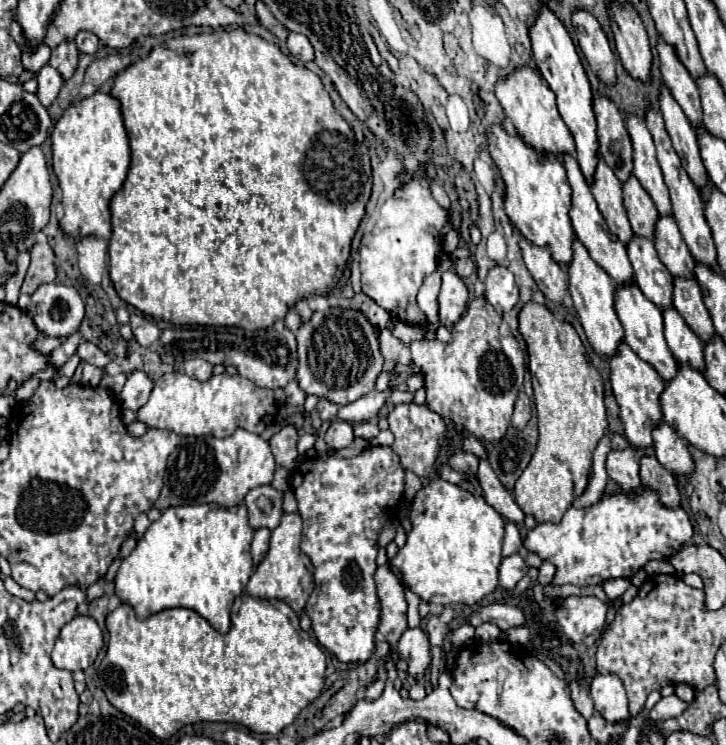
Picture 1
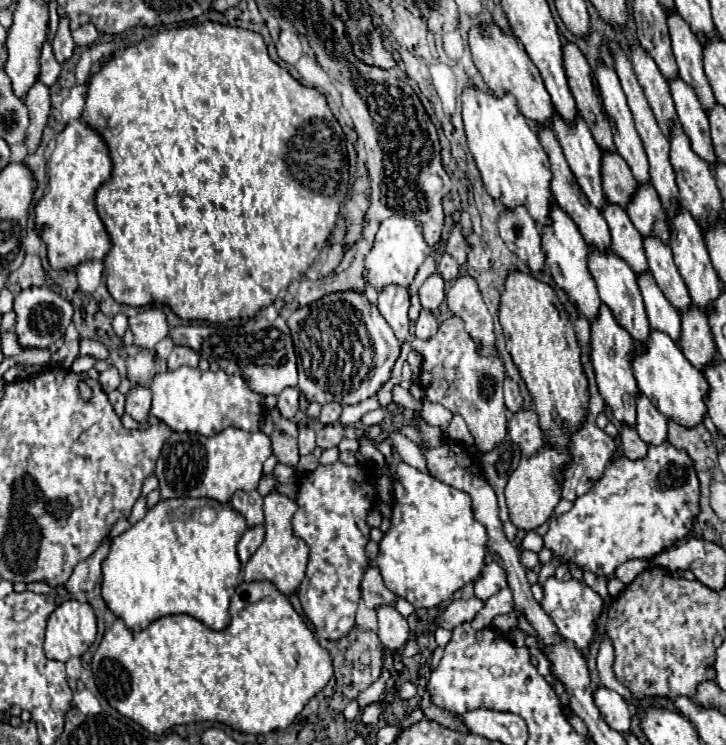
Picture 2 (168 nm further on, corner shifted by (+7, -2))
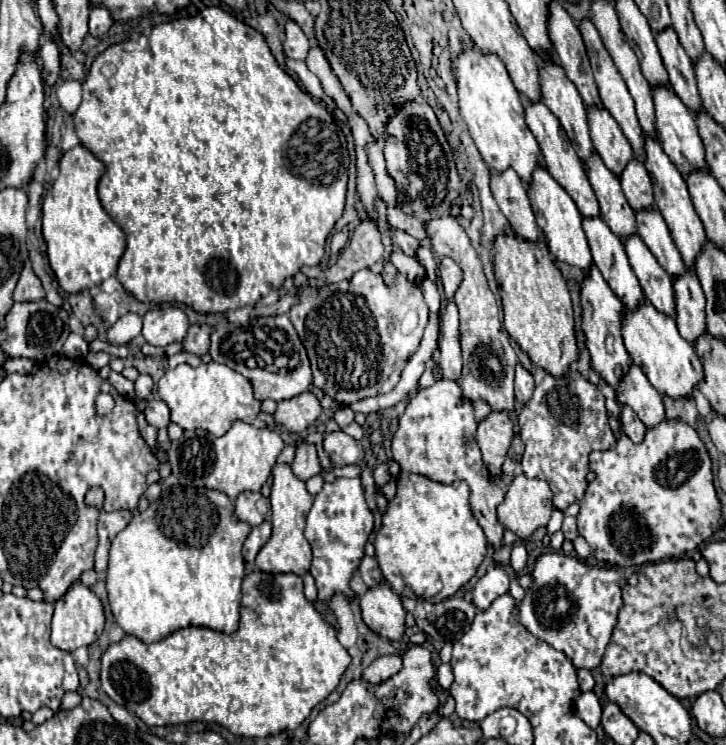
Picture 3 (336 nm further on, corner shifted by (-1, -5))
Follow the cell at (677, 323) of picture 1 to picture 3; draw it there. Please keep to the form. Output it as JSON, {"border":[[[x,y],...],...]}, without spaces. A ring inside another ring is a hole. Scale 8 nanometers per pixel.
{"border":[[[630,234],[624,238],[624,250],[628,254],[630,266],[640,280],[642,292],[646,300],[650,300],[660,312],[668,312],[674,316],[674,300],[672,300],[672,278],[658,264],[656,256],[648,250],[638,234]]]}

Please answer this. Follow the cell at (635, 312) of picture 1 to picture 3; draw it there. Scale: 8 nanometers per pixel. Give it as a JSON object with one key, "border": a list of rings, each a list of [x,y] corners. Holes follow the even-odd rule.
{"border":[[[600,216],[582,218],[582,228],[584,228],[584,234],[586,234],[590,250],[592,250],[592,260],[600,268],[604,280],[610,284],[610,288],[616,292],[616,296],[622,300],[622,304],[626,308],[636,308],[636,304],[640,304],[640,300],[644,300],[644,292],[636,280],[636,274],[632,272],[632,268],[628,264],[628,256],[624,252],[622,240],[608,228],[608,224]]]}

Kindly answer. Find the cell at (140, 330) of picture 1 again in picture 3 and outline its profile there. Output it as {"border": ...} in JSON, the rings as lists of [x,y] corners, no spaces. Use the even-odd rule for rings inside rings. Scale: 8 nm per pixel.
{"border":[[[176,306],[150,310],[144,314],[142,336],[152,346],[168,346],[172,342],[182,342],[188,332],[188,316]]]}

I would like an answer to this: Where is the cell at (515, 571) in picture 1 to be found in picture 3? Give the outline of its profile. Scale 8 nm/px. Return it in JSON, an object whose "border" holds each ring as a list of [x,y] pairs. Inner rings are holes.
{"border":[[[494,566],[472,588],[472,604],[478,610],[486,610],[486,608],[490,608],[494,598],[508,592],[508,586],[510,586],[508,574],[502,568]]]}

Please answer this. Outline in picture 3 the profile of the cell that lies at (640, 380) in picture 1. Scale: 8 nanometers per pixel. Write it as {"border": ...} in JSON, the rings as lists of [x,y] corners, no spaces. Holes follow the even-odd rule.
{"border":[[[592,264],[590,270],[584,276],[584,282],[582,282],[582,288],[580,288],[580,304],[582,304],[582,332],[586,336],[586,348],[590,352],[592,368],[612,388],[616,388],[616,384],[620,382],[620,376],[624,376],[624,372],[628,370],[628,364],[630,364],[630,356],[624,348],[622,334],[620,334],[620,308],[622,308],[622,302],[612,292],[612,288],[604,280],[604,276],[596,268],[596,264]]]}

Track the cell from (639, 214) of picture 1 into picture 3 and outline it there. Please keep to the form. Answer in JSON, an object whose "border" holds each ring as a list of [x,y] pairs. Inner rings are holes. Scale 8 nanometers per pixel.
{"border":[[[586,106],[586,112],[594,150],[614,174],[620,174],[620,168],[624,168],[624,164],[628,164],[632,158],[632,146],[628,138],[606,108]]]}

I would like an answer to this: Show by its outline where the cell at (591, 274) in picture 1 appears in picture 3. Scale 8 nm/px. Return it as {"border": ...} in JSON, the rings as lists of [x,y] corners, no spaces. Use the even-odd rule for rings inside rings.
{"border":[[[538,162],[536,170],[532,172],[532,182],[528,184],[528,200],[534,210],[536,224],[542,228],[548,240],[552,258],[562,260],[570,266],[578,266],[582,272],[586,272],[588,264],[592,264],[592,256],[590,256],[590,246],[584,236],[584,230],[580,228],[580,212],[574,200],[570,198],[570,194],[550,176],[550,172],[544,168],[542,162]]]}

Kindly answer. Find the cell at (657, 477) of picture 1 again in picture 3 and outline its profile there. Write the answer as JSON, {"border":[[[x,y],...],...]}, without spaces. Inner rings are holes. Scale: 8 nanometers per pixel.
{"border":[[[622,406],[622,414],[620,414],[620,424],[622,424],[622,430],[636,442],[640,442],[644,438],[644,432],[646,432],[646,426],[644,422],[636,416],[636,412],[628,406]]]}

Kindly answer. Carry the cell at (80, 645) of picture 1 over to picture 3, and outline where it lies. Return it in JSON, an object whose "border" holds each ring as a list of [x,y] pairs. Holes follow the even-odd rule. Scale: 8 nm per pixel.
{"border":[[[76,582],[68,592],[56,600],[54,618],[52,618],[52,644],[60,650],[74,652],[80,646],[90,646],[100,638],[104,630],[104,610],[100,598],[82,582]]]}

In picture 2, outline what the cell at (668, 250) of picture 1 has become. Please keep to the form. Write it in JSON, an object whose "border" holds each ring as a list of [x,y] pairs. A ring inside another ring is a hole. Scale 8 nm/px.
{"border":[[[650,183],[638,185],[628,205],[628,215],[642,237],[658,237],[664,245],[670,245],[668,217],[660,205],[658,193],[652,189]]]}

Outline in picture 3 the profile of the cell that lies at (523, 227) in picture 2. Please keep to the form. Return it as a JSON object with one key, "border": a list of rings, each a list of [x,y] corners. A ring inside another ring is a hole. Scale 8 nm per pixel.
{"border":[[[512,168],[504,172],[492,172],[490,188],[502,214],[508,218],[514,234],[520,238],[536,240],[540,236],[540,230],[536,226],[532,206],[528,204],[526,186],[520,176]]]}

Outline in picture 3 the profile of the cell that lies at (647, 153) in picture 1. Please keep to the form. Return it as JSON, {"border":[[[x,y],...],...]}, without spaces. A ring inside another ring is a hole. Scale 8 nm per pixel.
{"border":[[[582,18],[582,22],[578,24],[578,30],[580,30],[580,34],[584,38],[584,44],[586,44],[586,52],[588,52],[588,58],[590,58],[590,66],[592,66],[592,72],[594,72],[594,80],[596,80],[596,86],[598,86],[600,100],[610,110],[614,120],[620,124],[622,132],[626,134],[626,138],[632,144],[632,150],[634,150],[636,158],[642,162],[644,160],[644,150],[642,150],[644,148],[644,138],[642,138],[642,128],[640,128],[638,120],[636,120],[636,110],[634,110],[634,104],[632,104],[632,96],[630,96],[630,92],[628,92],[628,88],[626,88],[626,84],[624,84],[614,60],[610,58],[608,50],[604,48],[602,38],[600,38],[598,30],[594,28],[592,20],[590,18]]]}

